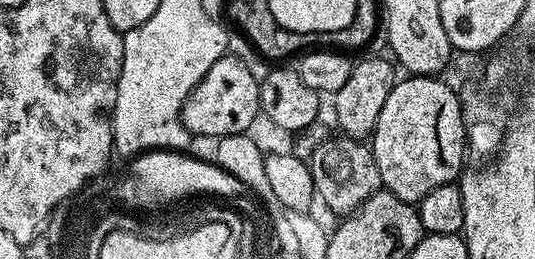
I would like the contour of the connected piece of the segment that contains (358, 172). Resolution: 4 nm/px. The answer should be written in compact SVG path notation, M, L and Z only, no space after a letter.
M337 134L334 140L325 140L313 152L313 157L308 157L307 163L311 170L313 179L313 190L318 201L321 200L337 215L337 218L350 216L367 198L371 198L375 193L382 191L381 179L379 178L379 166L375 166L373 149L368 143L352 140L350 136Z

